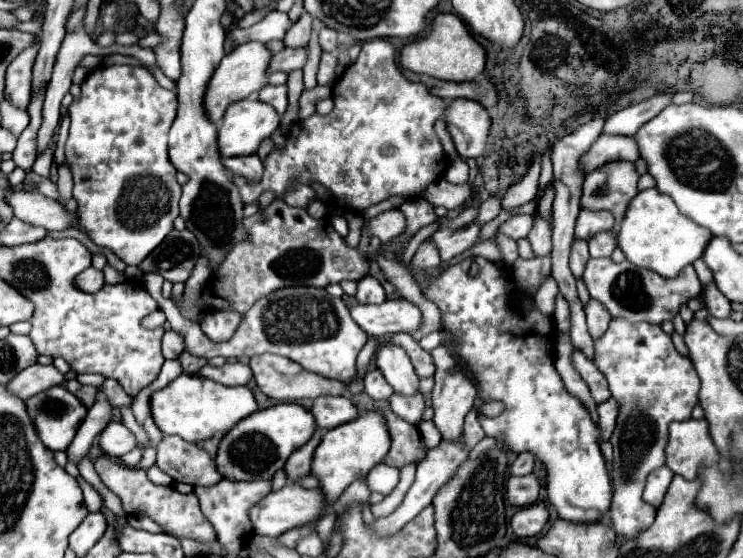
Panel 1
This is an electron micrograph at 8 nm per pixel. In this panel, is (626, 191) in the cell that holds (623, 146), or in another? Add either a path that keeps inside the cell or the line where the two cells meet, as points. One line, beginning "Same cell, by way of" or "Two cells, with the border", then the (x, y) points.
Two cells, with the border (585, 174), (590, 173), (591, 170), (594, 170), (595, 168), (598, 168), (600, 165), (603, 165), (604, 163), (610, 161), (622, 160), (634, 162)

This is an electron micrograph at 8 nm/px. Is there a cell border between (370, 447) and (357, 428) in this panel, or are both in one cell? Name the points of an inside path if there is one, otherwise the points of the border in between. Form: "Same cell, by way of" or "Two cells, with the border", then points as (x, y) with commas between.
Same cell, by way of (368, 434)

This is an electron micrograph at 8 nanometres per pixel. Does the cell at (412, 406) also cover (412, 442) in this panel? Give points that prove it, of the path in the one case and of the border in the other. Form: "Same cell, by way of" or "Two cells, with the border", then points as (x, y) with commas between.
Two cells, with the border (390, 410), (392, 410), (396, 415), (398, 415), (398, 417), (404, 419), (404, 421), (407, 421), (408, 423), (417, 426)

